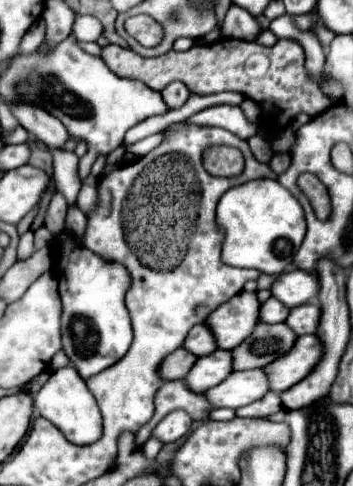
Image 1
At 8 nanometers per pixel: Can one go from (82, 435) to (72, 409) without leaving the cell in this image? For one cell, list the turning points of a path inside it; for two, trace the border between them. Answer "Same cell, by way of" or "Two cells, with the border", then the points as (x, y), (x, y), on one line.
Same cell, by way of (74, 424)

